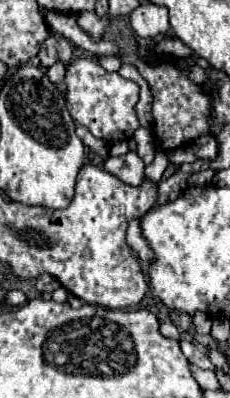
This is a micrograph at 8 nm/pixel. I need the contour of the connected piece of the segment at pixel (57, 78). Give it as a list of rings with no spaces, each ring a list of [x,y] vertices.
[[[55,62],[49,70],[47,70],[47,76],[49,76],[49,80],[53,82],[53,84],[61,84],[63,82],[63,78],[65,78],[65,66],[61,64],[61,62]]]

